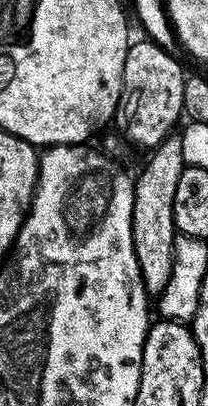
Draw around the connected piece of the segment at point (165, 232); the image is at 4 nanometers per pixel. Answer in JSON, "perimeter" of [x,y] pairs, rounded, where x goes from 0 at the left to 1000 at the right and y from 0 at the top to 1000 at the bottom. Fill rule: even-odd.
{"perimeter":[[[865,337],[788,340],[702,389],[716,392],[702,394],[697,411],[649,429],[639,451],[630,591],[649,601],[649,631],[668,640],[697,722],[769,729],[784,709],[803,709],[803,690],[822,685],[832,603],[861,584],[841,552],[841,463],[894,411]]]}

